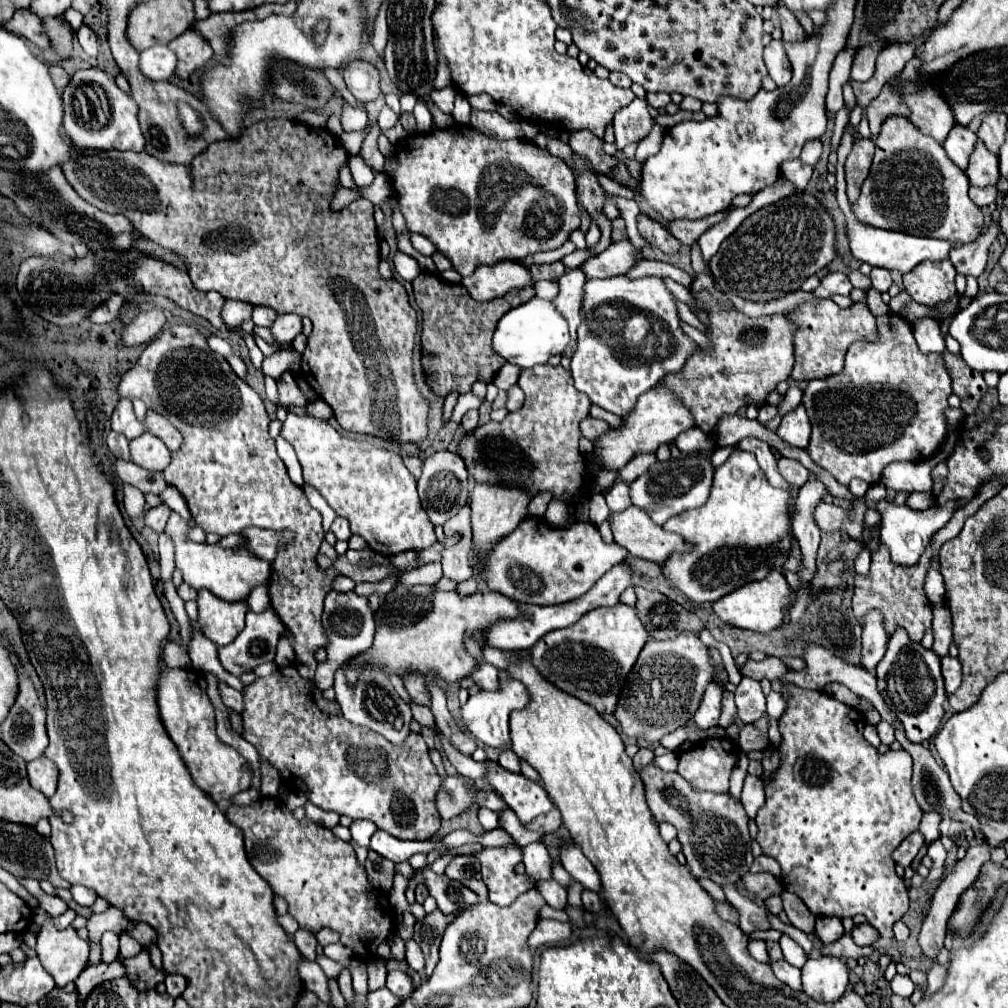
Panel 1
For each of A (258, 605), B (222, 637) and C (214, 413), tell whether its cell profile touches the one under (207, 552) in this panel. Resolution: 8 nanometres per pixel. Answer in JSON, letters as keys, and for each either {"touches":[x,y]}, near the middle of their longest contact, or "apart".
{"A":{"touches":[253,589]},"B":{"touches":[221,598]},"C":{"touches":[270,574]}}

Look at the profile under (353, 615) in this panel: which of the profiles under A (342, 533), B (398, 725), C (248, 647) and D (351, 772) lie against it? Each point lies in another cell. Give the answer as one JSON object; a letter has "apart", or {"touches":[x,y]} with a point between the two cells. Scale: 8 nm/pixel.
{"A":"apart","B":{"touches":[335,673]},"C":"apart","D":{"touches":[316,686]}}

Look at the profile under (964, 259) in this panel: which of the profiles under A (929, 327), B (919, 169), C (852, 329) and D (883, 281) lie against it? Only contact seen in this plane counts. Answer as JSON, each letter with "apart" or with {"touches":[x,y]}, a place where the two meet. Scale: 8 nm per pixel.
{"A":"apart","B":{"touches":[970,242]},"C":"apart","D":"apart"}

